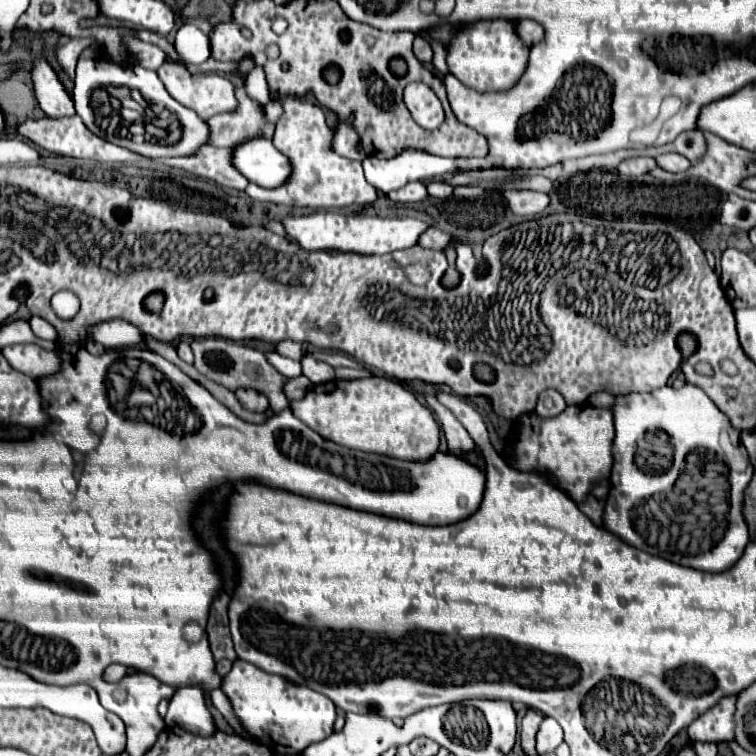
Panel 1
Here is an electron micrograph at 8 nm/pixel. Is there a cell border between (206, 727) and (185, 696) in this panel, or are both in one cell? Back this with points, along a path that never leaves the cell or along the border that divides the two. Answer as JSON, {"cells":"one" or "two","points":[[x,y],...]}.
{"cells":"one","points":[[196,712]]}

